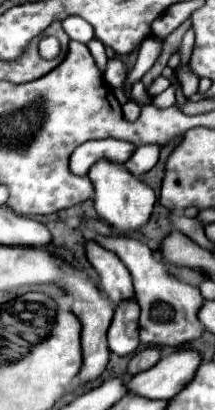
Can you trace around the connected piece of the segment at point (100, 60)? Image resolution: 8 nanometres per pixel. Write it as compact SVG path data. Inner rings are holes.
M92 39L92 41L88 41L88 49L90 49L92 57L96 59L96 65L100 67L100 71L104 71L104 67L106 67L106 61L108 61L108 57L106 57L106 51L104 51L104 45L102 45L98 39Z

